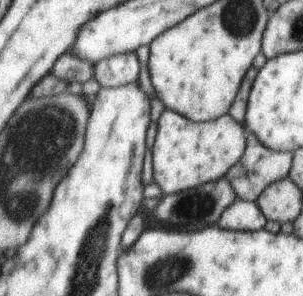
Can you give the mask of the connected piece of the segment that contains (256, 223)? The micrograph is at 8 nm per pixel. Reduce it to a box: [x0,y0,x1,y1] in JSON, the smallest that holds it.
[217,198,265,231]

